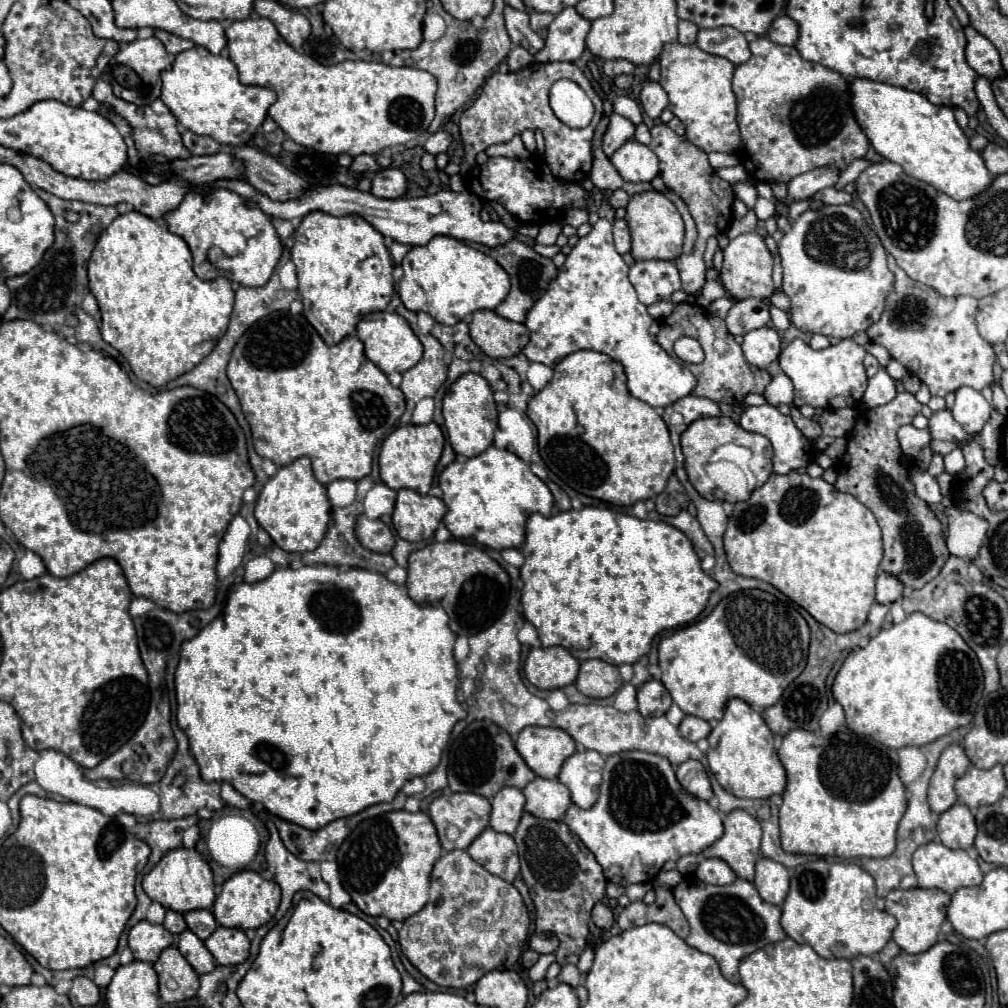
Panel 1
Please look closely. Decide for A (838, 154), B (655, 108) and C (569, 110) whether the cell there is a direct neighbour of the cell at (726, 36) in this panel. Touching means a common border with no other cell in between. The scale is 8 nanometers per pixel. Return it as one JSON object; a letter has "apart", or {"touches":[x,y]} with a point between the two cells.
{"A":{"touches":[750,55]},"B":"apart","C":"apart"}

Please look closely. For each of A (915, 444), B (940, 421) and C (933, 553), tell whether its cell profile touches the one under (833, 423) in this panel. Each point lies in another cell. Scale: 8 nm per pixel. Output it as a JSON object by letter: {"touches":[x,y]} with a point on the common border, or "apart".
{"A":"apart","B":"apart","C":{"touches":[853,426]}}

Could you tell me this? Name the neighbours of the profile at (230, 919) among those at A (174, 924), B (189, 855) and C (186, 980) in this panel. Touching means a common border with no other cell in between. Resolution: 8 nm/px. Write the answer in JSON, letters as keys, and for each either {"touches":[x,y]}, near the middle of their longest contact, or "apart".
{"A":"apart","B":{"touches":[214,899]},"C":"apart"}

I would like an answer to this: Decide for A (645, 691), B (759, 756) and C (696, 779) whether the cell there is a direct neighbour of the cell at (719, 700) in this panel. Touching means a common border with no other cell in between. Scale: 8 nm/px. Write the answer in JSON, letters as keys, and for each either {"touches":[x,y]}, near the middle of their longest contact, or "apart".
{"A":{"touches":[666,688]},"B":{"touches":[742,700]},"C":"apart"}

